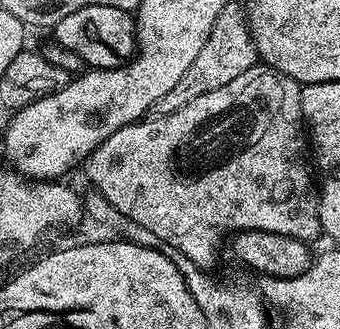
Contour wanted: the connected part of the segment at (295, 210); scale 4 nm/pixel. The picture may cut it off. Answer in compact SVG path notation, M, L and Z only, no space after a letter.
M266 64L253 65L245 72L241 72L241 76L229 80L229 84L221 84L221 88L213 88L213 92L205 92L205 96L197 96L197 100L189 100L189 104L185 104L185 108L177 108L177 112L147 116L140 121L131 122L117 132L113 132L113 136L105 139L91 153L91 157L86 159L87 174L91 177L92 184L95 185L92 187L98 194L105 196L105 200L109 200L109 204L113 204L113 208L117 208L117 212L121 212L137 224L149 228L149 232L153 232L153 236L157 236L160 243L173 244L173 248L185 252L185 256L189 256L189 260L193 260L195 264L204 268L211 268L211 265L214 264L223 237L226 234L228 236L234 235L240 230L273 232L281 236L293 236L297 240L310 243L311 238L320 237L323 225L319 215L317 186L316 183L315 186L311 183L313 170L308 162L309 154L308 151L307 154L303 151L305 148L308 149L309 142L305 137L305 123L301 108L302 95L301 83L297 80L285 76L279 70L271 69Z

